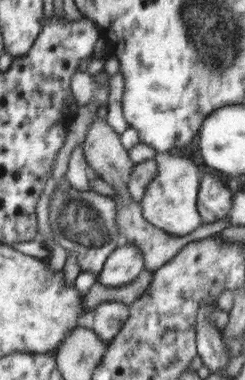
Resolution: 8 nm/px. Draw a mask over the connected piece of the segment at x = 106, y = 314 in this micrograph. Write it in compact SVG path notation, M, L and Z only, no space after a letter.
M102 302L93 309L91 330L102 341L109 343L129 315L129 306L120 302Z

